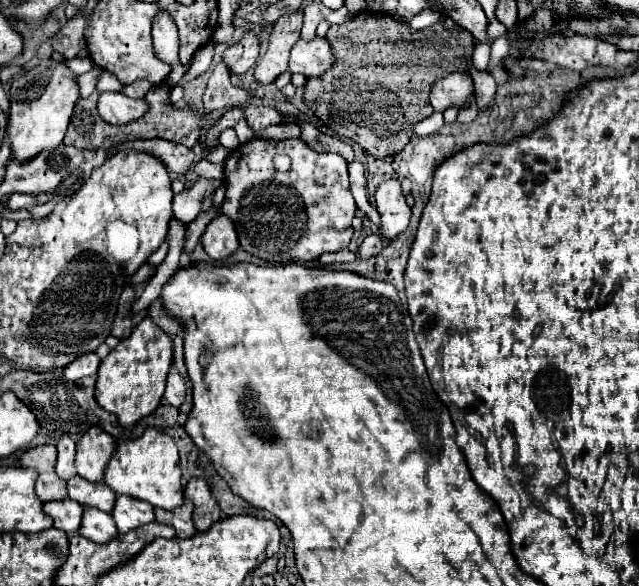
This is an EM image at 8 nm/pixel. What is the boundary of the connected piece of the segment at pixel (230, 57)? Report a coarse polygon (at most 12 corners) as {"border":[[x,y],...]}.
{"border":[[244,33],[222,53],[222,63],[232,75],[254,67],[260,41]]}

